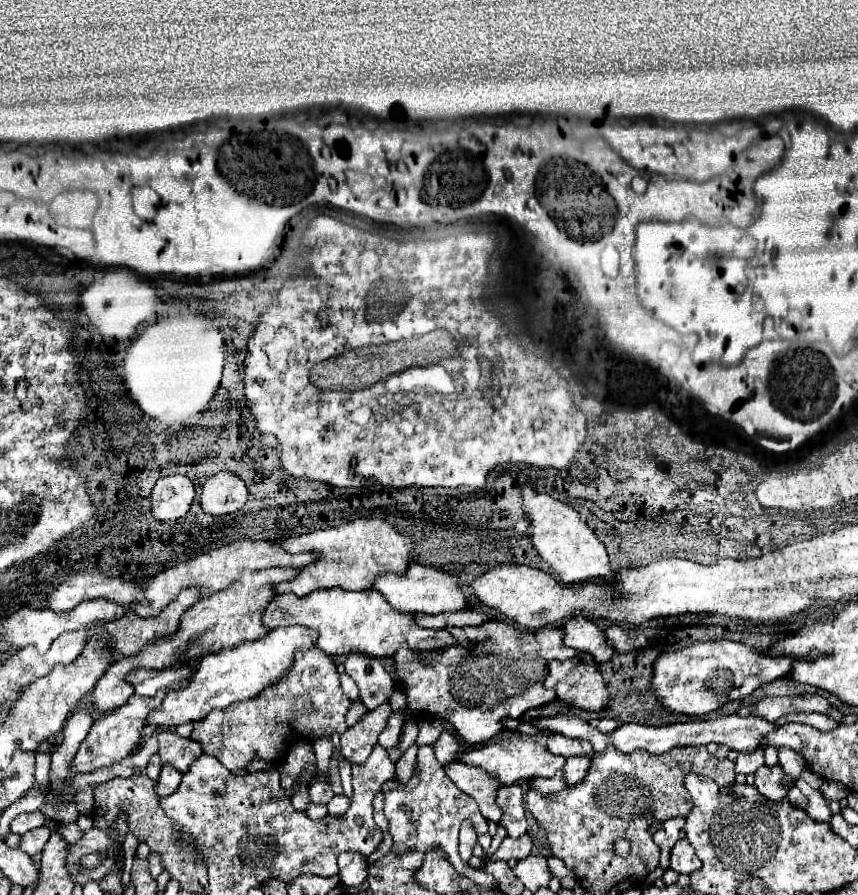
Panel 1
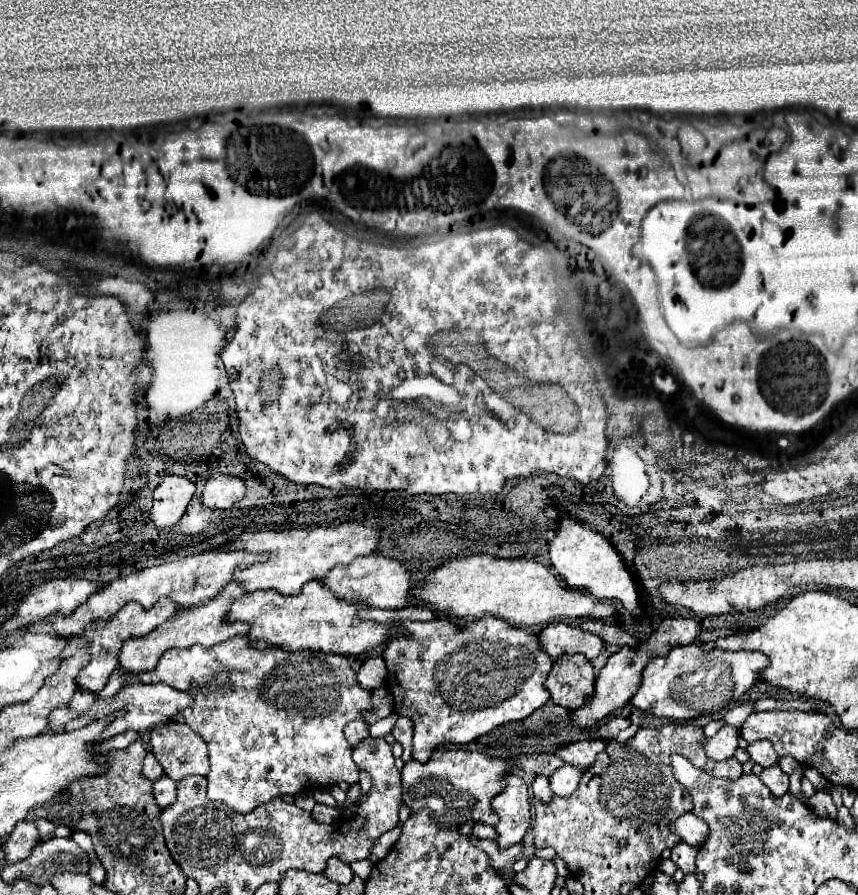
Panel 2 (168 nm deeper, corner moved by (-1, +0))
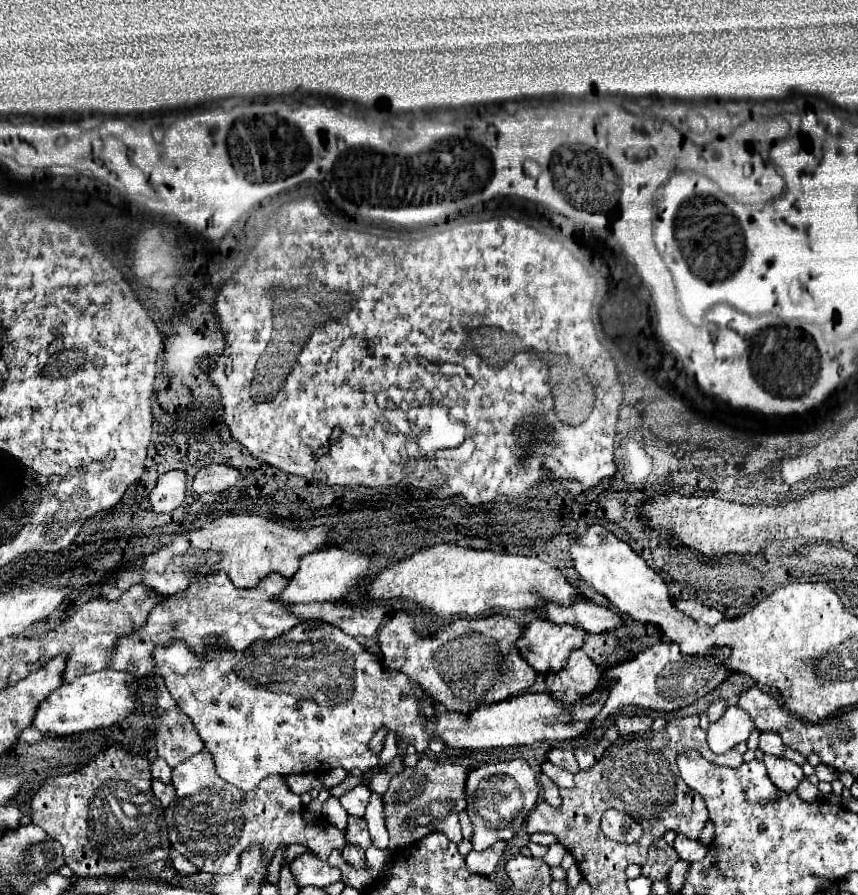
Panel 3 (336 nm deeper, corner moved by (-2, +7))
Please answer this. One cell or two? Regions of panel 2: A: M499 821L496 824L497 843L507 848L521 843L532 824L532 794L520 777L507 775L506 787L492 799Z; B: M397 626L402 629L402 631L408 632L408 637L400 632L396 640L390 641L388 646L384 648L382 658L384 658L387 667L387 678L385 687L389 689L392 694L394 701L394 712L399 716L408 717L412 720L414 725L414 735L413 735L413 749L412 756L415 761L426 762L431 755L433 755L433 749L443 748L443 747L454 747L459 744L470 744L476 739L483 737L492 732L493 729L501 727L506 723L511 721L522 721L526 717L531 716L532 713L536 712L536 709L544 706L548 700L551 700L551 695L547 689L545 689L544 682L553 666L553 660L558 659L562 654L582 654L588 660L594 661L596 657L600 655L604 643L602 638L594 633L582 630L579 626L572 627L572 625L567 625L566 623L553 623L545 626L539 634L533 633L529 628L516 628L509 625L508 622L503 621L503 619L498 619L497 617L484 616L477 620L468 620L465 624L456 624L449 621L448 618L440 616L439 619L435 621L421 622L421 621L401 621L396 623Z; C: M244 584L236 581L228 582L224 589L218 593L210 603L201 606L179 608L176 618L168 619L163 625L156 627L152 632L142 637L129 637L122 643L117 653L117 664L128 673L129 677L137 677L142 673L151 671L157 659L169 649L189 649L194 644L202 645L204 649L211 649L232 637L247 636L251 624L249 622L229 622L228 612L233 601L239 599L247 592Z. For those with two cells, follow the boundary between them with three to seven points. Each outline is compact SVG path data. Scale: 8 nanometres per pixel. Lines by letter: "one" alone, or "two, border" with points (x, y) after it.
A: one
B: two, border (538, 634), (537, 639), (541, 648), (553, 659)
C: one

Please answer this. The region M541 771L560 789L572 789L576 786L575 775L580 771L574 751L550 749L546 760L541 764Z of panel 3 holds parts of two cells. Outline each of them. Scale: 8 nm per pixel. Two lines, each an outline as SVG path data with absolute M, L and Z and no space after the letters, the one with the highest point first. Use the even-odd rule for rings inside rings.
M550 749L546 753L546 759L552 764L556 764L564 770L568 770L569 773L576 775L576 772L580 771L579 763L574 756L574 751L566 749Z
M547 759L541 764L541 771L560 789L572 789L576 786L574 774L556 766L556 764L552 764L552 762L549 762Z

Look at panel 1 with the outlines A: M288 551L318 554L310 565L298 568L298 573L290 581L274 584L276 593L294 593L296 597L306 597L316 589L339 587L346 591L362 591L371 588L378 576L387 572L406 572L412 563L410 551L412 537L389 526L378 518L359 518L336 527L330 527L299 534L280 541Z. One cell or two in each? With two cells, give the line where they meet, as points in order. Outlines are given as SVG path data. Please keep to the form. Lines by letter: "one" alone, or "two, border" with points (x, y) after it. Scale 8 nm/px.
A: one

